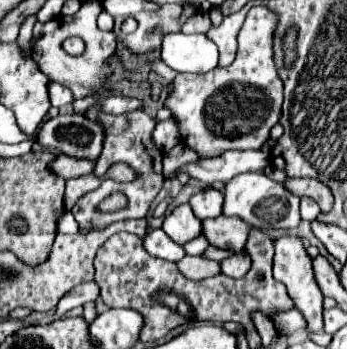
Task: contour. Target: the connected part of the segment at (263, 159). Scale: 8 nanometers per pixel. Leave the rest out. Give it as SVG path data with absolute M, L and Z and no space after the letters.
M227 151L211 159L199 159L197 163L189 163L185 171L193 179L209 185L213 181L227 183L239 173L261 171L267 165L269 165L269 153L265 151Z

